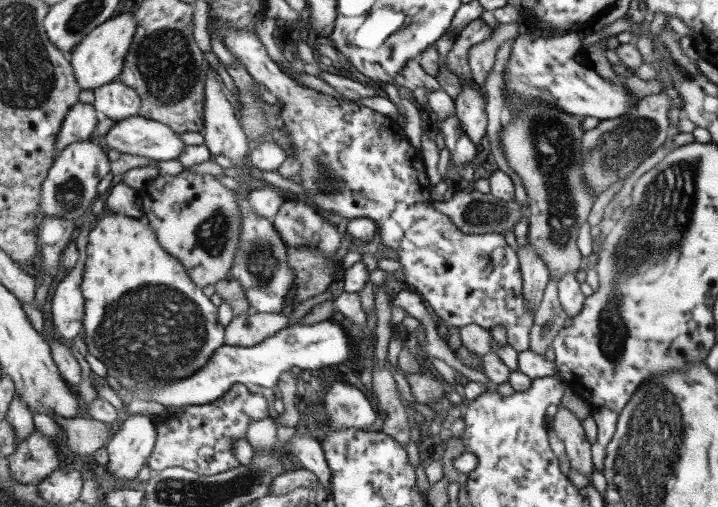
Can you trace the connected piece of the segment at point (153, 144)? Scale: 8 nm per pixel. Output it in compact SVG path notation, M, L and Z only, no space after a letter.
M140 115L116 122L104 138L105 144L115 149L161 162L181 158L187 146L167 123Z

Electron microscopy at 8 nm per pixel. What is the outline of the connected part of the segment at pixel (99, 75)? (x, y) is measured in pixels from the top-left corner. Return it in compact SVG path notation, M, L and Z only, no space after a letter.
M135 9L113 17L95 28L72 52L69 60L76 73L76 82L81 89L95 90L111 84L124 73L124 61L132 47L137 33L137 14Z

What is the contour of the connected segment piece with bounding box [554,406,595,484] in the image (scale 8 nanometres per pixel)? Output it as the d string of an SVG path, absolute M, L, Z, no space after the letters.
M559 407L554 416L554 432L566 444L571 468L583 472L589 478L589 484L593 484L595 466L591 458L591 444L581 426L580 414L571 408Z

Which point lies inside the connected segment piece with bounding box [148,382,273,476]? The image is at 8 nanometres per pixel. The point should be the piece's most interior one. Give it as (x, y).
(201, 439)

